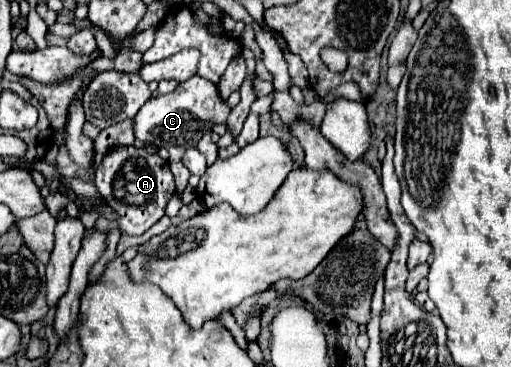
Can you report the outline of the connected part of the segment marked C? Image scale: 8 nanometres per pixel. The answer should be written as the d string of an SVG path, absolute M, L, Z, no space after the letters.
M192 76L186 82L180 82L174 92L164 96L154 96L146 102L134 120L136 140L152 142L170 152L174 164L182 164L182 158L188 148L194 148L204 134L210 134L216 124L226 124L230 114L230 106L222 100L218 86L214 82L206 82L202 76Z

